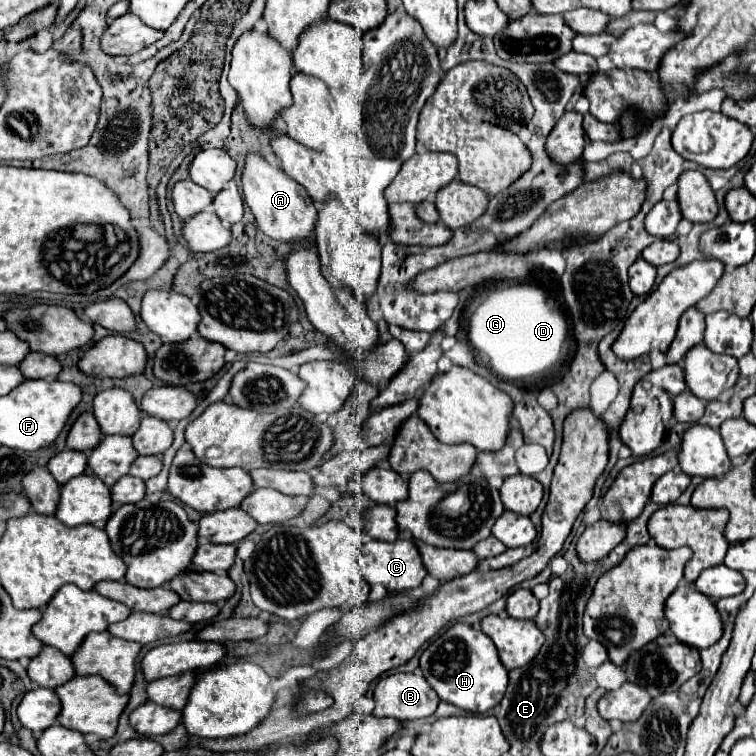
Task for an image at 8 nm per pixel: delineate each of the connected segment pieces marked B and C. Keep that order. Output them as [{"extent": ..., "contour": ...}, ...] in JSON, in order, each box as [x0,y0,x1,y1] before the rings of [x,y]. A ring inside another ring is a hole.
[{"extent":[373,673,439,721],"contour":[[[393,673],[381,677],[373,691],[377,717],[395,717],[401,721],[421,719],[435,713],[439,697],[423,675]]]},{"extent":[359,539,427,591],"contour":[[[397,539],[395,543],[387,541],[367,541],[359,555],[359,571],[367,579],[367,583],[383,585],[387,591],[403,591],[419,587],[423,577],[427,575],[427,569],[421,561],[419,551],[415,549],[415,543],[411,539]]]}]

